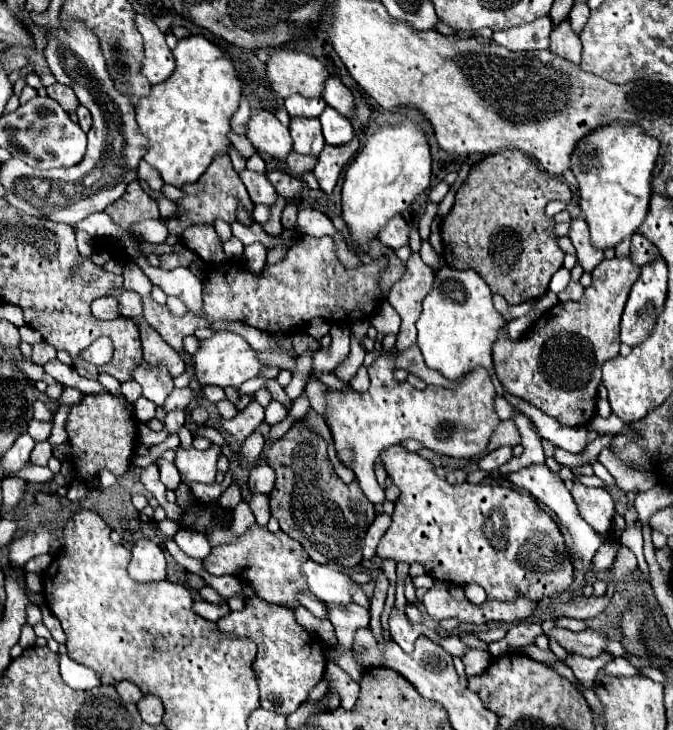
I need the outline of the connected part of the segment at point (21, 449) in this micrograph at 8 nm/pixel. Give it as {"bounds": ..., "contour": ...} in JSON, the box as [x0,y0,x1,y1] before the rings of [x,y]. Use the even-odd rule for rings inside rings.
{"bounds":[3,434,35,472],"contour":[[[21,434],[15,444],[3,454],[3,466],[7,472],[17,472],[29,462],[29,454],[35,446],[35,440],[29,434]]]}

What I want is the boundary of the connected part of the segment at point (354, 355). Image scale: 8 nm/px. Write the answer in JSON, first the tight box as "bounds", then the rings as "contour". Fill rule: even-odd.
{"bounds":[335,332,365,382],"contour":[[[351,332],[351,352],[349,352],[349,356],[337,366],[337,372],[335,372],[335,374],[337,374],[341,380],[349,382],[349,380],[355,376],[357,368],[363,364],[363,358],[365,358],[365,350],[359,346],[355,334]]]}

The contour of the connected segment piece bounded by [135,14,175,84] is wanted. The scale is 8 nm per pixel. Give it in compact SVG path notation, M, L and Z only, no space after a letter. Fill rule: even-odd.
M135 16L137 28L145 40L145 58L143 58L143 74L151 84L159 84L167 80L175 70L175 58L165 44L165 34L145 16Z

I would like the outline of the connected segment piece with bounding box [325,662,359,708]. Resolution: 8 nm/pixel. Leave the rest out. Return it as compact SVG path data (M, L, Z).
M327 662L325 678L329 680L329 692L335 692L341 698L341 706L353 708L353 704L359 696L359 684L333 662Z

